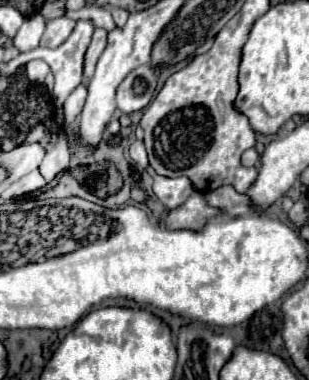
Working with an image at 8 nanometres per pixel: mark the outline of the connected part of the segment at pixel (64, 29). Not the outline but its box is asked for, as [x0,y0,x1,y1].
[41,17,75,49]

